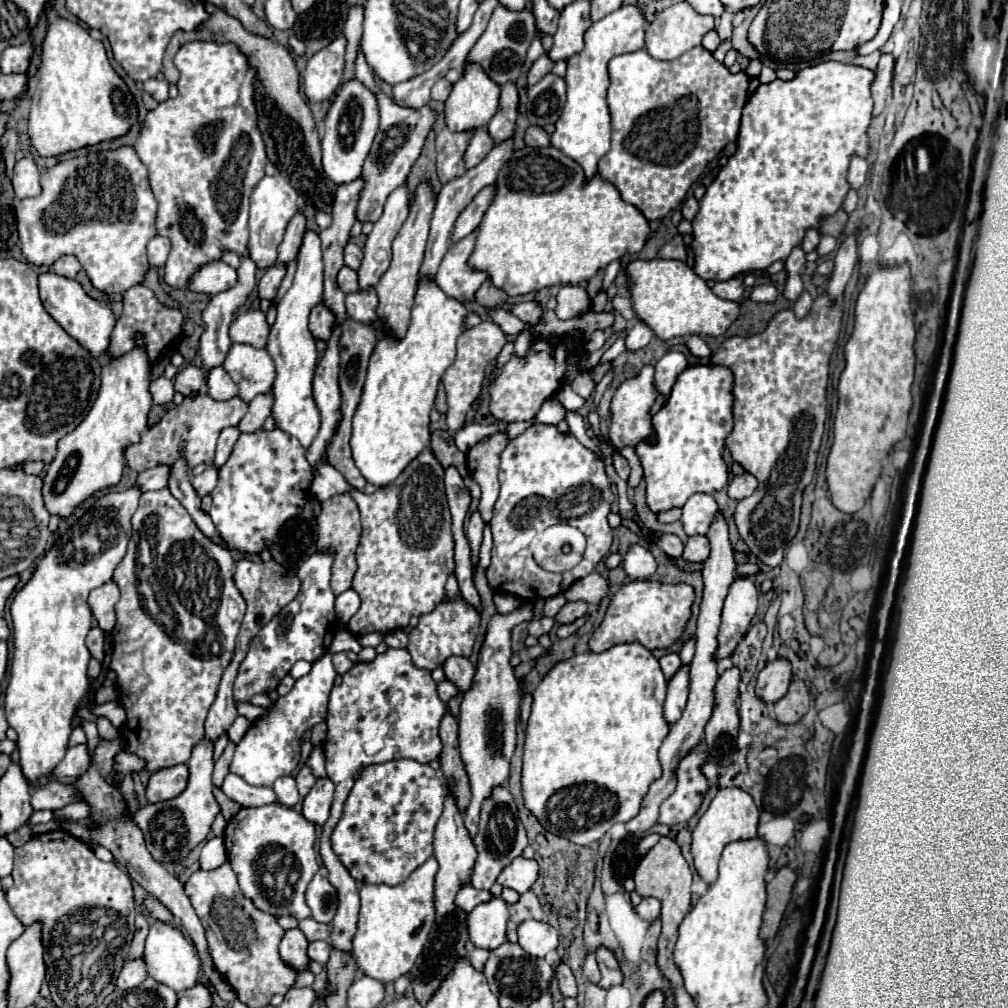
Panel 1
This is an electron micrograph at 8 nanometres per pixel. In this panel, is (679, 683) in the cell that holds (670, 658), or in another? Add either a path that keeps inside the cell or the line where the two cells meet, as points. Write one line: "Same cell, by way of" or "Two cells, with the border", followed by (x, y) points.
Two cells, with the border (668, 680), (671, 679), (673, 675), (675, 675), (675, 673), (679, 670), (679, 667), (681, 667), (682, 664)

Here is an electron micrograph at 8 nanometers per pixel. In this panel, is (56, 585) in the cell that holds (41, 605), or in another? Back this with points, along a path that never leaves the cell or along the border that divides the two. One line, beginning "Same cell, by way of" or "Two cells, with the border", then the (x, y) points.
Same cell, by way of (40, 599)

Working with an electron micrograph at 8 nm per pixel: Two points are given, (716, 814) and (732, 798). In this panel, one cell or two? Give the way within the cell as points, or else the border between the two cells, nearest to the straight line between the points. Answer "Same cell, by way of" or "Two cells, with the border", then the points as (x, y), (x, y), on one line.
Same cell, by way of (727, 806)

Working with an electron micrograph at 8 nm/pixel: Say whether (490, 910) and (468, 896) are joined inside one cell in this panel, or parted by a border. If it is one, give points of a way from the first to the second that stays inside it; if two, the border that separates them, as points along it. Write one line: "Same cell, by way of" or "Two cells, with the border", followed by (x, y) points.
Two cells, with the border (467, 914), (469, 914), (475, 907), (477, 907), (479, 903), (484, 903), (485, 901), (491, 900), (494, 896)

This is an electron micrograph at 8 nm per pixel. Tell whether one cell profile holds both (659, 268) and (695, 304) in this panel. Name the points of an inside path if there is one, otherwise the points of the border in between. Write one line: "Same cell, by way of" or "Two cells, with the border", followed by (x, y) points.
Same cell, by way of (685, 289)

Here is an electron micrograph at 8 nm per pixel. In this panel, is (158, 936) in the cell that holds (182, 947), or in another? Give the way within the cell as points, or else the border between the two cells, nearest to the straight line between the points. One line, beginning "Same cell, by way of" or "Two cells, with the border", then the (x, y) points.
Same cell, by way of (170, 943)

